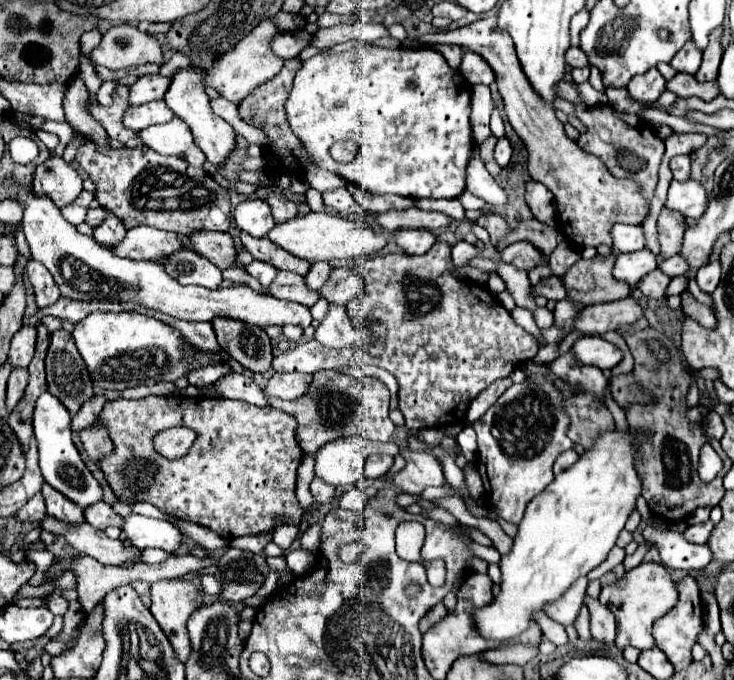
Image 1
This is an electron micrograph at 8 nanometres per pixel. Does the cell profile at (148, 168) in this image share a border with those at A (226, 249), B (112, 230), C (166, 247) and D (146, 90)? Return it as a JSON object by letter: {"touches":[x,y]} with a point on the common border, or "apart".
{"A":{"touches":[208,230]},"B":{"touches":[117,217]},"C":{"touches":[153,227]},"D":"apart"}

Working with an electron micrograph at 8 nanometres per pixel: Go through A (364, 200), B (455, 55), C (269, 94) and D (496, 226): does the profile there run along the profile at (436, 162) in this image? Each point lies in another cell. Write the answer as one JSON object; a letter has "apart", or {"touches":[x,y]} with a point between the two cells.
{"A":{"touches":[379,194]},"B":{"touches":[445,59]},"C":{"touches":[289,122]},"D":"apart"}

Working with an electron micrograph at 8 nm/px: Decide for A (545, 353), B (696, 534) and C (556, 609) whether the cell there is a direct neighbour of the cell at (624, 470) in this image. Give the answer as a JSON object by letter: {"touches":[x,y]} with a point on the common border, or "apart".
{"A":"apart","B":"apart","C":{"touches":[565,592]}}

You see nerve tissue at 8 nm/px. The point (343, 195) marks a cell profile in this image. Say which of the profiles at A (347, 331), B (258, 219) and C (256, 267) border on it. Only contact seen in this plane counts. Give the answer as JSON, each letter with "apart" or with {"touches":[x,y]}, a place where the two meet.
{"A":"apart","B":"apart","C":"apart"}

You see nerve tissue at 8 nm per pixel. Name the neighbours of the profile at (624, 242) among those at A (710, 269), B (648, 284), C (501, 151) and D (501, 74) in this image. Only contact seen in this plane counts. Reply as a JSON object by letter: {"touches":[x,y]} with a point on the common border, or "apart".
{"A":"apart","B":"apart","C":"apart","D":{"touches":[618,223]}}

